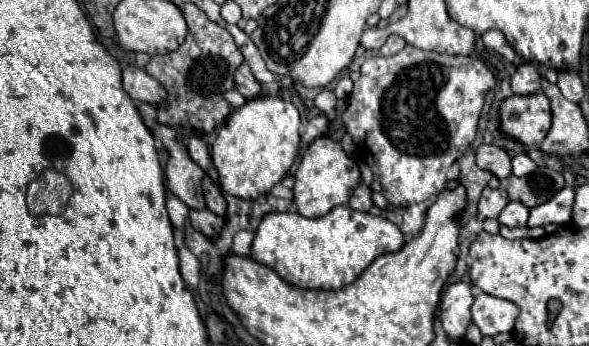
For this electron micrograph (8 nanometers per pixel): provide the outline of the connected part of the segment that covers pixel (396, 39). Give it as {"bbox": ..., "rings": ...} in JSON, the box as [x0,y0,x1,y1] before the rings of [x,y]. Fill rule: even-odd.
{"bbox":[380,36,406,56],"rings":[[[390,36],[390,38],[386,40],[386,44],[380,48],[380,54],[382,54],[382,56],[392,56],[392,54],[400,52],[404,46],[406,46],[406,40],[404,40],[404,38],[400,38],[400,36]]]}

